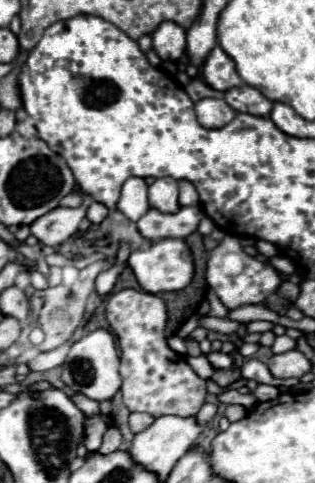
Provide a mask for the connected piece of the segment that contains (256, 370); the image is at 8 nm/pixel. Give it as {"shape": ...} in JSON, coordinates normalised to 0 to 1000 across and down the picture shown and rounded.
{"shape":[[[790,743],[790,747],[771,752],[771,760],[765,760],[765,781],[778,781],[778,785],[810,785],[816,793],[848,793],[848,797],[911,797],[911,801],[930,801],[930,797],[949,793],[949,785],[943,783],[898,785],[898,789],[892,789],[892,785],[873,785],[873,781],[854,772],[848,756],[829,752],[829,747],[816,747],[816,743]]]}

